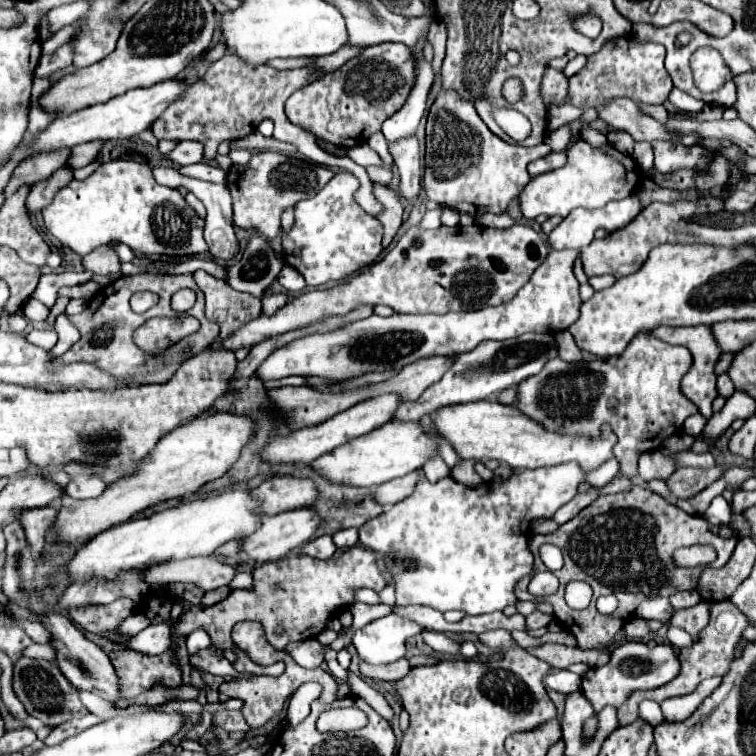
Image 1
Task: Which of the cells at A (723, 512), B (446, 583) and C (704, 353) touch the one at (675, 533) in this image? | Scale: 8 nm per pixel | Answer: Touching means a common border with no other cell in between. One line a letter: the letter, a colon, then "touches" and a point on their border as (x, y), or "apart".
A: touches (712, 523)
B: touches (530, 552)
C: apart

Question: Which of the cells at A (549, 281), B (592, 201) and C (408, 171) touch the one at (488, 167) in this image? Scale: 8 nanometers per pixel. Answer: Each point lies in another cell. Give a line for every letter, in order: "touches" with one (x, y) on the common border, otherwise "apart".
A: apart
B: touches (524, 187)
C: touches (422, 175)

